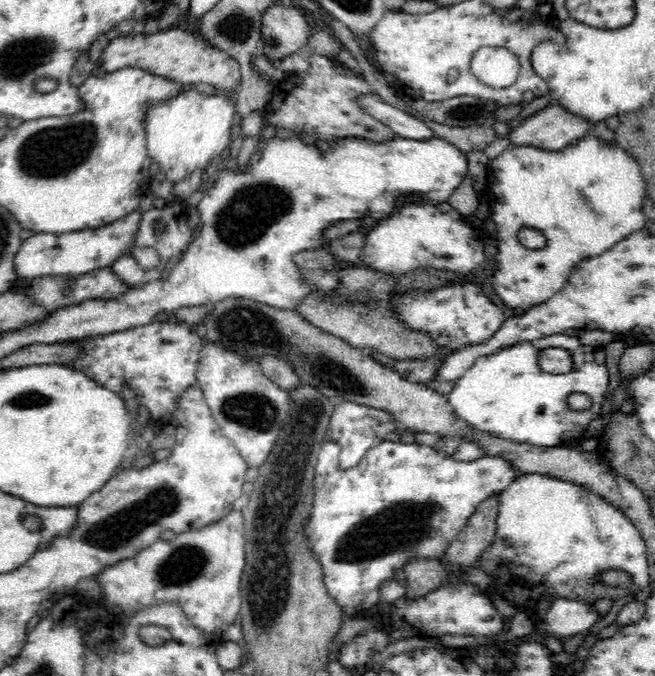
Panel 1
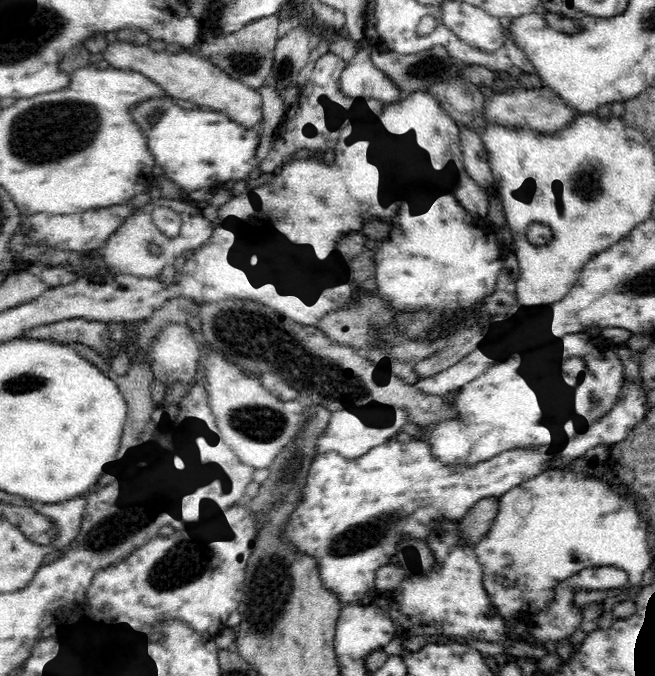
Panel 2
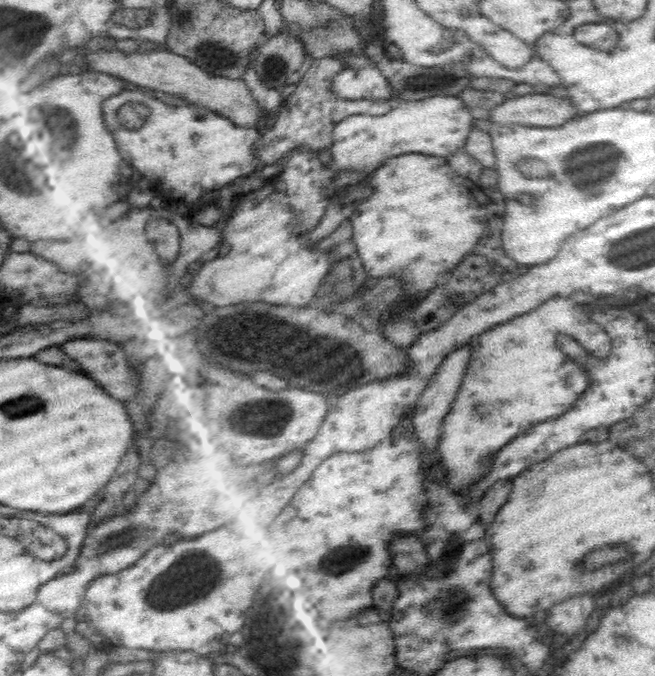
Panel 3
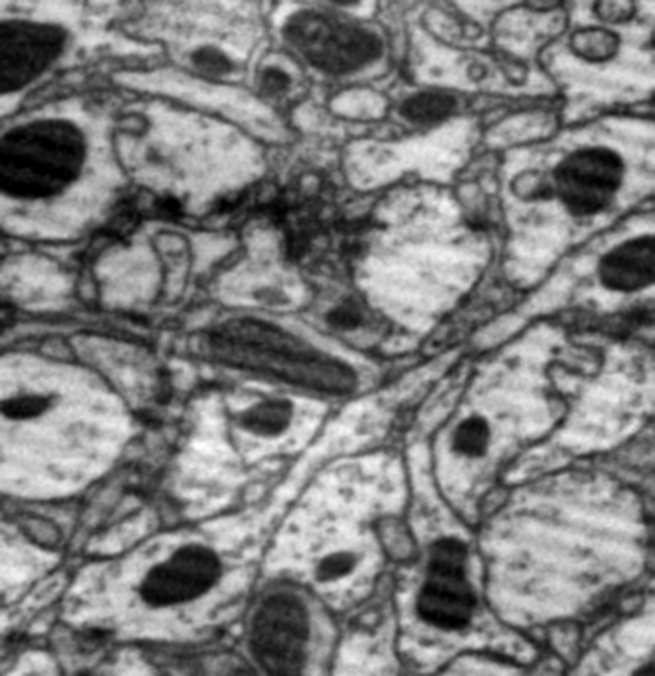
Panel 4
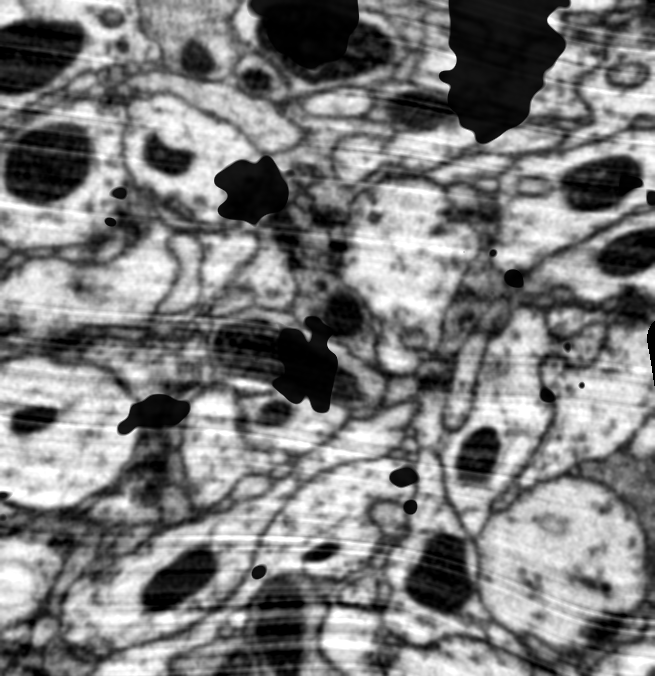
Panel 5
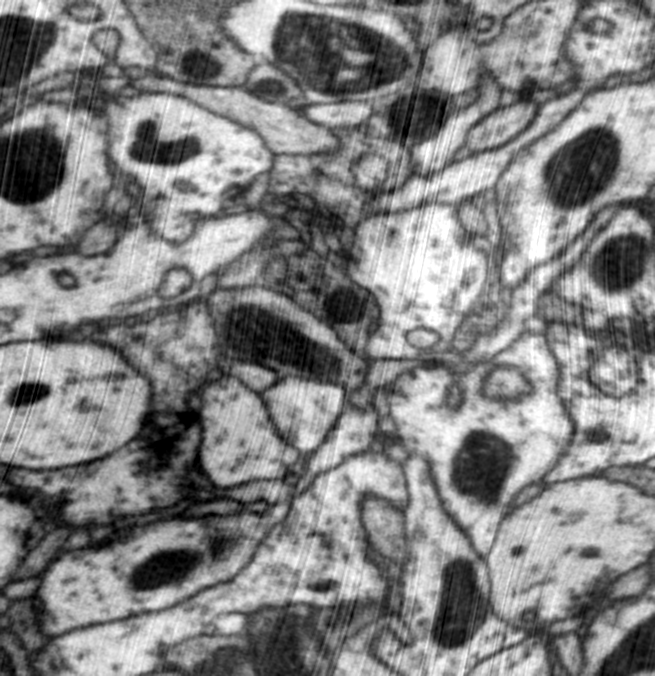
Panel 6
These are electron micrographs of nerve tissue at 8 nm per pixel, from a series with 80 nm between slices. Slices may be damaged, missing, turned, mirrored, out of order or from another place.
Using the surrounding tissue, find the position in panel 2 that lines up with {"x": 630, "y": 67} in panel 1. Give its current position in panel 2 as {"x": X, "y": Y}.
{"x": 628, "y": 56}

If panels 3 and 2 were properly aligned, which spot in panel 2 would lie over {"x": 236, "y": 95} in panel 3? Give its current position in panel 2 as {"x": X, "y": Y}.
{"x": 250, "y": 100}

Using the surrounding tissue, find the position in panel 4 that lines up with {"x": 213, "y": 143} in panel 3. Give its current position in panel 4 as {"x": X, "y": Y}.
{"x": 217, "y": 149}

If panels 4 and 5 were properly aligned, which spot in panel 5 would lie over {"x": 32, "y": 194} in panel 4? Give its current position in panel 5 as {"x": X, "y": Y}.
{"x": 42, "y": 197}

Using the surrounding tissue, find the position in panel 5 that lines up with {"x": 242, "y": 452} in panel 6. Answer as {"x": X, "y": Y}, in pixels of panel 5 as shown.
{"x": 230, "y": 453}

